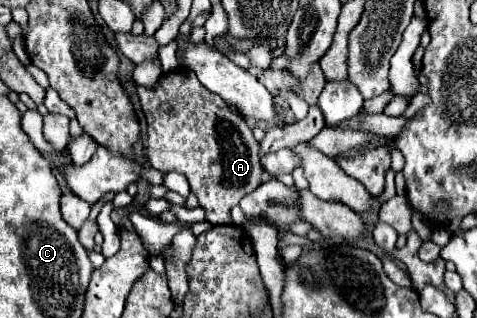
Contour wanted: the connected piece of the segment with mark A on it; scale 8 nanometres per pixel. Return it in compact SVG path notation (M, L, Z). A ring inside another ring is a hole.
M185 69L163 75L155 89L137 87L137 93L147 119L147 155L151 165L165 173L183 173L205 209L205 219L211 225L231 225L229 211L243 195L263 183L261 151L249 125Z

